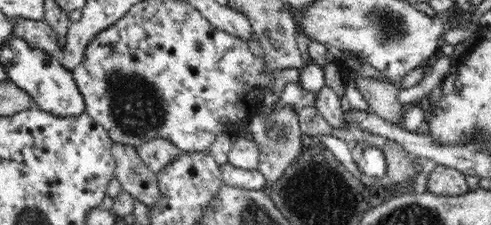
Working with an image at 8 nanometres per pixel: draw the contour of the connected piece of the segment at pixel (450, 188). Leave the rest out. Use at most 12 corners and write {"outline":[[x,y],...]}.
{"outline":[[443,165],[428,174],[428,192],[462,196],[466,175]]}

